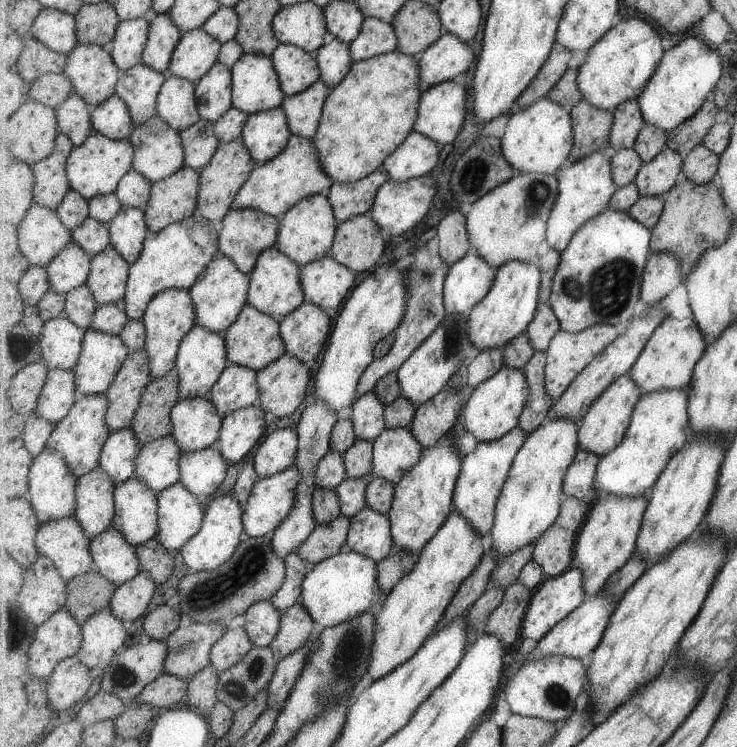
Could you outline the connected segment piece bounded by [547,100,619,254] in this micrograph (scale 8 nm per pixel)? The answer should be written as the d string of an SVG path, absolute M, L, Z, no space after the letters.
M583 100L572 110L571 116L574 123L574 149L570 163L558 174L559 194L547 229L549 246L561 254L585 223L610 208L611 199L619 190L610 161L610 132L615 124L613 112L601 110Z

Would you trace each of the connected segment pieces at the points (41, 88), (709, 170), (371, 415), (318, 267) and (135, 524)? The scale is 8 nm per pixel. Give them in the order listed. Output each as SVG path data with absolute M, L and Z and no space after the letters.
M45 73L31 84L30 100L56 109L74 92L74 83L65 73Z
M701 144L684 159L683 178L698 185L708 185L718 180L719 165L720 155Z
M367 393L357 401L350 416L358 440L374 442L387 428L384 416L384 404L374 393Z
M329 256L315 262L306 264L301 271L302 285L306 294L307 303L315 303L325 310L334 310L337 306L341 306L345 302L345 298L355 288L357 282L357 273L340 263L335 257Z
M133 477L126 483L117 485L114 499L116 502L114 526L125 535L131 544L142 545L158 536L158 493L143 479Z

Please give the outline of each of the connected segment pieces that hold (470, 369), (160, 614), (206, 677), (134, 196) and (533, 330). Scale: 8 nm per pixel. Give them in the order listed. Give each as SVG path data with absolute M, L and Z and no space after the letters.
M502 349L481 351L465 370L465 384L476 389L480 384L495 376L504 366Z
M164 604L148 613L143 627L153 640L166 642L179 628L179 622L181 622L179 607L170 608Z
M211 664L198 672L189 683L187 705L197 713L209 715L218 703L217 689L220 673Z
M135 170L127 173L119 183L115 193L118 194L123 206L145 208L152 195L152 182Z
M547 303L538 306L535 320L531 322L526 333L534 346L535 352L547 352L553 337L561 331L559 319L551 305Z

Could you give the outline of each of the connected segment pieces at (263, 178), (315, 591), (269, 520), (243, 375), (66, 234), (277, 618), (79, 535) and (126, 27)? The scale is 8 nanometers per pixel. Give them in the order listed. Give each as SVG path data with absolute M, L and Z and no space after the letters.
M299 138L295 148L286 148L278 157L259 165L236 196L233 209L257 209L265 214L282 217L303 199L327 193L334 185L323 168L322 159L313 139Z
M346 548L309 570L302 582L300 598L318 629L358 617L369 612L373 602L383 600L382 588L378 583L378 564L373 559Z
M293 466L285 469L282 473L274 474L266 479L260 479L253 486L243 517L245 531L251 538L273 534L282 525L282 522L290 516L294 509L298 486L302 478L302 470Z
M231 363L211 389L209 398L224 415L259 403L259 371Z
M37 203L17 227L20 251L33 267L47 268L73 240L72 230L62 221L58 211Z
M271 600L261 601L244 614L244 620L243 628L254 646L269 647L278 636L282 614Z
M75 516L42 523L36 538L36 545L39 547L40 554L49 557L55 563L55 566L63 575L63 578L66 578L67 582L79 575L99 571L92 553L91 543L92 538L79 524Z
M150 18L122 21L109 45L111 56L121 72L143 64L143 53L150 37Z

